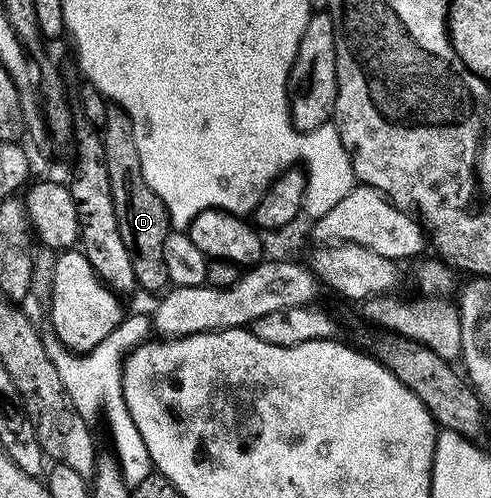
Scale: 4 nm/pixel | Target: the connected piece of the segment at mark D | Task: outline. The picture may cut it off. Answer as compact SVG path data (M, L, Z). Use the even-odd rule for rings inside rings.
M110 108L100 132L107 176L111 176L111 200L115 200L115 216L119 220L123 244L127 244L127 252L131 252L131 268L135 268L135 280L142 291L164 291L169 277L167 264L163 264L163 240L167 240L171 229L167 208L163 200L155 196L143 176L139 148L135 148L135 132L129 115L120 108Z

